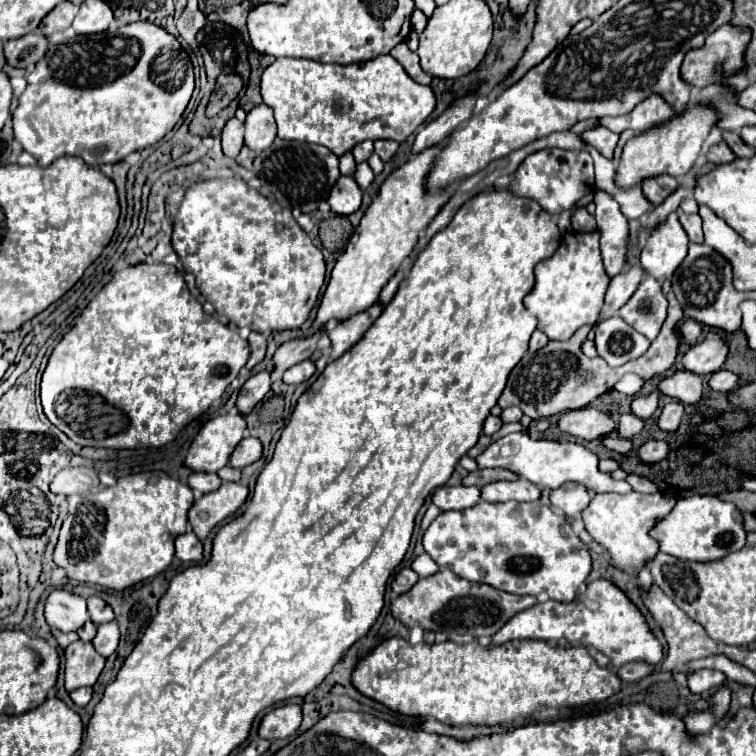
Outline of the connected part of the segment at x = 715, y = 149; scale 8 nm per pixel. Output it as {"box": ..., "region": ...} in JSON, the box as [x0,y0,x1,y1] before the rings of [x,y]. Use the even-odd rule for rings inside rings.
{"box":[707,141,735,163],"region":[[[719,141],[719,143],[715,143],[715,145],[711,145],[709,149],[707,149],[707,161],[709,163],[729,163],[729,161],[733,161],[735,159],[735,155],[731,153],[731,149],[723,143],[723,141]]]}

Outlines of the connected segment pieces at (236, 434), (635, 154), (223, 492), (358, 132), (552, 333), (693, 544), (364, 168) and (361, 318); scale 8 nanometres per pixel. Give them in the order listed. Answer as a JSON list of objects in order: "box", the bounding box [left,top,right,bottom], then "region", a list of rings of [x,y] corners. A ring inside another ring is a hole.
[{"box":[185,413,247,471],"region":[[[227,413],[207,421],[189,447],[185,465],[193,471],[219,471],[243,439],[247,421],[243,413]]]},{"box":[615,105,719,187],"region":[[[689,105],[685,107],[685,111],[675,113],[669,125],[661,125],[661,129],[647,129],[645,133],[637,133],[633,139],[627,141],[623,149],[619,169],[617,169],[617,179],[615,179],[617,185],[631,187],[645,177],[653,177],[661,173],[683,177],[697,161],[703,141],[707,139],[709,131],[715,127],[717,121],[719,121],[719,113],[717,109],[713,109],[713,105]]]},{"box":[187,483,249,541],"region":[[[223,483],[217,491],[201,495],[187,513],[193,533],[203,541],[215,525],[219,525],[245,503],[247,493],[249,489],[243,483]]]},{"box":[261,55,435,157],"region":[[[381,55],[369,61],[349,65],[323,65],[313,59],[275,59],[263,71],[261,95],[263,103],[273,109],[281,139],[323,145],[337,157],[351,151],[357,143],[365,139],[393,139],[403,143],[421,123],[425,123],[425,119],[435,109],[433,89],[409,79],[405,69],[391,55]]]},{"box":[523,231,610,341],"region":[[[599,231],[565,233],[555,255],[535,267],[535,277],[537,283],[523,305],[537,317],[539,331],[549,339],[567,341],[581,325],[595,325],[610,282],[599,251]]]},{"box":[651,495,747,561],"region":[[[693,495],[679,499],[673,511],[651,529],[651,537],[659,541],[663,553],[687,561],[715,561],[739,551],[745,545],[745,535],[747,533],[743,529],[743,517],[739,509],[715,495]]]},{"box":[355,163,373,189],"region":[[[359,163],[357,165],[357,173],[355,173],[355,181],[357,181],[357,185],[361,187],[361,189],[367,189],[369,185],[371,185],[371,181],[373,181],[373,171],[371,171],[371,167],[367,165],[367,163]]]},{"box":[329,301,383,359],"region":[[[377,301],[373,309],[367,309],[365,313],[357,313],[357,317],[349,317],[349,321],[343,321],[341,325],[333,325],[329,329],[329,339],[333,343],[333,359],[341,357],[351,345],[355,345],[363,333],[373,325],[373,321],[381,315],[383,305]]]}]

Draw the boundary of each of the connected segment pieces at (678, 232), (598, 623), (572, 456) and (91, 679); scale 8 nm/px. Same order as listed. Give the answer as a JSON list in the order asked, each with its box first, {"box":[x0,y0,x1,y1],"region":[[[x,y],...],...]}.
[{"box":[641,213,689,284],"region":[[[669,213],[661,225],[649,231],[647,243],[641,251],[641,267],[660,284],[671,281],[675,269],[685,259],[687,247],[689,239],[677,213]]]},{"box":[493,579,661,667],"region":[[[597,579],[587,585],[587,591],[581,593],[573,603],[557,603],[545,601],[537,603],[531,609],[517,613],[509,623],[503,625],[501,631],[493,635],[493,643],[501,645],[513,639],[543,639],[543,641],[559,641],[567,639],[569,643],[583,643],[599,649],[611,659],[613,667],[621,667],[631,661],[643,661],[649,665],[657,665],[661,661],[661,645],[651,635],[645,617],[639,609],[619,591],[613,583],[605,579]]]},{"box":[477,432,631,493],"region":[[[526,432],[511,433],[503,439],[493,441],[479,457],[477,457],[477,465],[483,467],[503,467],[509,469],[513,473],[517,473],[519,477],[525,477],[533,483],[537,483],[539,487],[547,487],[547,489],[557,489],[567,481],[577,481],[583,483],[585,487],[589,487],[595,493],[629,493],[631,485],[627,481],[615,481],[611,479],[607,473],[601,473],[597,469],[597,455],[593,455],[591,451],[587,451],[585,447],[577,445],[577,443],[559,443],[559,441],[533,441],[529,439]]]},{"box":[65,641,105,691],"region":[[[75,641],[65,649],[65,689],[73,691],[77,687],[95,685],[97,677],[105,667],[105,657],[101,657],[91,643]]]}]

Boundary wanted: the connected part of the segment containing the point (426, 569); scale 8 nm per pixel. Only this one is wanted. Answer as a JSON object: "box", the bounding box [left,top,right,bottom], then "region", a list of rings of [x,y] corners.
{"box":[413,553,439,577],"region":[[[423,553],[423,555],[419,555],[415,561],[413,561],[413,571],[415,573],[419,573],[419,577],[429,577],[429,575],[433,575],[433,573],[437,573],[439,571],[439,567],[437,567],[437,563],[427,555],[427,553]]]}

